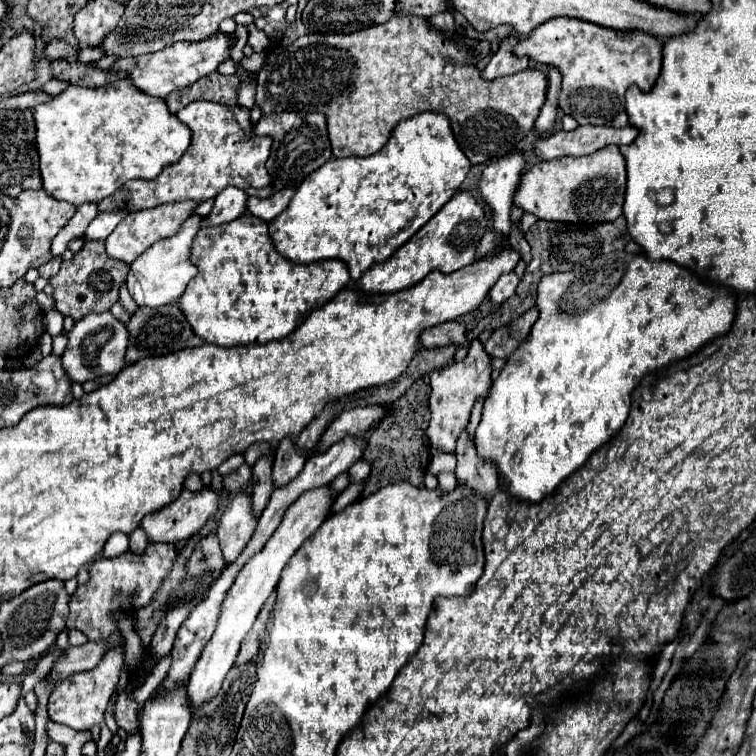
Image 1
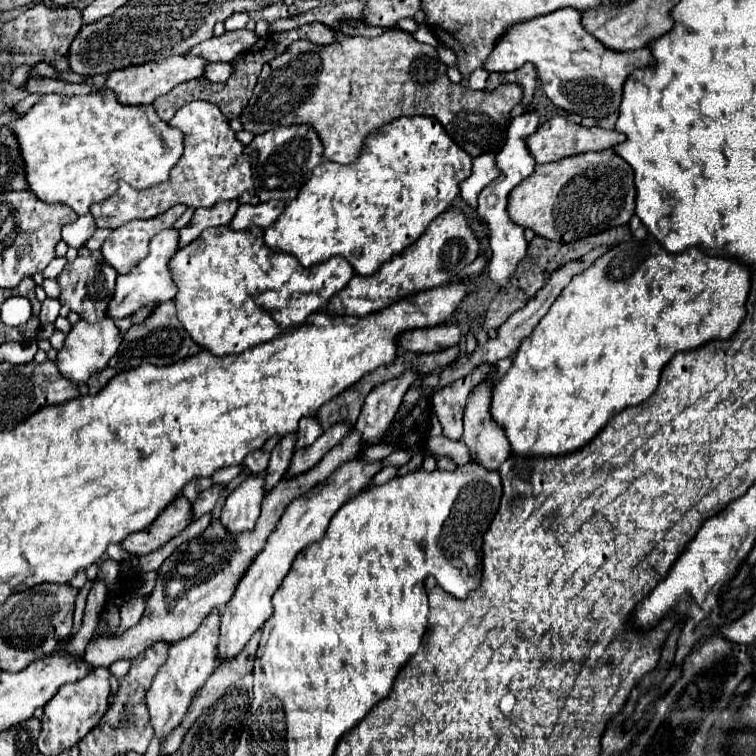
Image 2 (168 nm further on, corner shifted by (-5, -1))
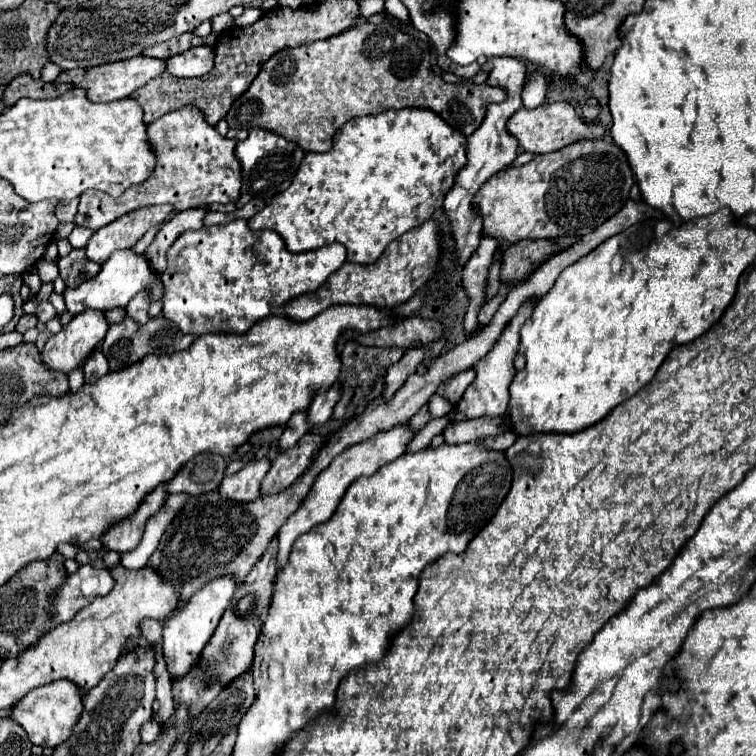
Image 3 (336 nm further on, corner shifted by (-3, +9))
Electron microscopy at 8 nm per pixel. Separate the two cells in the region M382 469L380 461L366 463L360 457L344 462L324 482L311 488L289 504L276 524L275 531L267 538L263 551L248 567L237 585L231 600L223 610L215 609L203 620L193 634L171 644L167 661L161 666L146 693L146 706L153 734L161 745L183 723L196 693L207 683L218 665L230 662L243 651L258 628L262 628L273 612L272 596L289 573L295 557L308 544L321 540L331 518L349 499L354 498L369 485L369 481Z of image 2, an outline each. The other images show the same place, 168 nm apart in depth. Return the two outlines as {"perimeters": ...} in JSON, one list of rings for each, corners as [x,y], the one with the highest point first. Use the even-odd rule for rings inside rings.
{"perimeters":[[[[360,457],[344,462],[340,468],[329,475],[324,482],[311,488],[310,492],[299,496],[289,504],[283,516],[276,524],[275,531],[267,538],[263,551],[258,554],[248,567],[237,585],[231,600],[221,610],[220,634],[216,646],[216,663],[230,662],[243,651],[249,639],[258,628],[262,628],[273,612],[272,596],[289,573],[295,557],[308,544],[321,540],[327,531],[331,518],[349,499],[354,498],[369,485],[369,481],[382,469],[380,461],[366,463]]],[[[220,609],[212,610],[193,634],[170,645],[167,661],[153,678],[146,693],[146,706],[153,734],[161,745],[183,723],[196,693],[203,688],[204,683],[207,683],[211,674],[218,668],[216,646],[220,634],[221,615]]]]}

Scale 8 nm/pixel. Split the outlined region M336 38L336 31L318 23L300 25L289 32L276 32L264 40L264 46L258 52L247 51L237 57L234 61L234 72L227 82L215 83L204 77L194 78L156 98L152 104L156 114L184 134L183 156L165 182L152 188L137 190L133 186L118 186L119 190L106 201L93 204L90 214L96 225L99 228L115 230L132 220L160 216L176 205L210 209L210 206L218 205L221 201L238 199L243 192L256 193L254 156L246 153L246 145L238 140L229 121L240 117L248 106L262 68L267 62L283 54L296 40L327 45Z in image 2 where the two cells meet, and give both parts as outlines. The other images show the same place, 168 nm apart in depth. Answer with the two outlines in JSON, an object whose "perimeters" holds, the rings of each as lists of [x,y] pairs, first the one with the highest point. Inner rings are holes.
{"perimeters":[[[[318,23],[300,25],[297,29],[290,30],[289,32],[276,32],[275,34],[269,35],[264,40],[264,46],[258,52],[247,51],[237,57],[234,61],[234,72],[227,82],[215,83],[204,77],[194,78],[194,80],[181,83],[180,86],[172,88],[171,92],[167,92],[164,96],[156,98],[152,106],[155,107],[156,114],[165,122],[169,122],[174,114],[185,104],[196,100],[203,100],[216,104],[216,106],[219,106],[220,109],[222,109],[224,117],[229,121],[231,121],[232,118],[237,119],[240,117],[241,113],[243,113],[245,107],[248,106],[250,99],[252,99],[255,85],[257,85],[262,68],[267,62],[270,62],[271,59],[283,54],[283,51],[287,50],[288,46],[296,40],[307,40],[313,42],[313,44],[327,45],[336,38],[338,38],[336,31]]],[[[196,100],[180,108],[168,123],[184,134],[183,156],[171,170],[170,178],[147,189],[118,186],[119,190],[110,198],[90,208],[90,214],[99,228],[115,230],[132,220],[160,216],[176,205],[210,209],[210,206],[221,201],[238,199],[243,192],[256,193],[254,156],[246,153],[246,145],[238,140],[219,106]]]]}

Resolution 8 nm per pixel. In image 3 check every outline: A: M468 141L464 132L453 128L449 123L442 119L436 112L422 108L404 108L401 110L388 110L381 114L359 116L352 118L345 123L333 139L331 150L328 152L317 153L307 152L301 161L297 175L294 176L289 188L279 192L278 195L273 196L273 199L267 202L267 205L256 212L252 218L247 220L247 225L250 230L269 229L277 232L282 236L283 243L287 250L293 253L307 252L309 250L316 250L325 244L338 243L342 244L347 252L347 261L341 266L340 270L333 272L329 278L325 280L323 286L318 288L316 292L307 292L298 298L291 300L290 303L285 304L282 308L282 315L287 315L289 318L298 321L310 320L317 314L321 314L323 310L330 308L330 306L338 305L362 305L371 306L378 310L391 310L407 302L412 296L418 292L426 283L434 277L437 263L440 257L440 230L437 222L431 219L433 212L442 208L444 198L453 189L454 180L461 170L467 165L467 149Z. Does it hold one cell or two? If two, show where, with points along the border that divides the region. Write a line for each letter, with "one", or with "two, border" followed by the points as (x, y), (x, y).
A: two, border (430, 219), (396, 237), (371, 263), (363, 264), (347, 261)

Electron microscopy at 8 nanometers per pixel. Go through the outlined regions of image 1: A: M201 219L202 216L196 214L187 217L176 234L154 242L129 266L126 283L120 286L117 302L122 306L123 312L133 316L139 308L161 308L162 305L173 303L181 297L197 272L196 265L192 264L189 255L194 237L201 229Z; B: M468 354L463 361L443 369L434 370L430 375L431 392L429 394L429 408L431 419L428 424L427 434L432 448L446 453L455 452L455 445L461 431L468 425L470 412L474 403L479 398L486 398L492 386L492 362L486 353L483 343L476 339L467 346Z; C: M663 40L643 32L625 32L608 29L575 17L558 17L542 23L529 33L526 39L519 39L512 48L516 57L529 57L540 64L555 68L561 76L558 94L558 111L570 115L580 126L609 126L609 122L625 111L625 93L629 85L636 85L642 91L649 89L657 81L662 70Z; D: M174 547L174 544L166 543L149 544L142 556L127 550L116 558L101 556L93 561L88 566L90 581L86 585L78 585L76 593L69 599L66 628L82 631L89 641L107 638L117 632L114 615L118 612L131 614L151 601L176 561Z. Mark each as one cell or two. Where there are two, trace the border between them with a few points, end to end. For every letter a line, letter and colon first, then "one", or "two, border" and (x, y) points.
A: two, border (126, 283), (126, 288), (138, 308)
B: one
C: one
D: one

